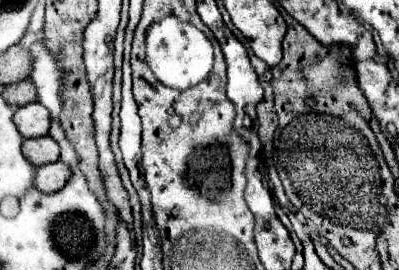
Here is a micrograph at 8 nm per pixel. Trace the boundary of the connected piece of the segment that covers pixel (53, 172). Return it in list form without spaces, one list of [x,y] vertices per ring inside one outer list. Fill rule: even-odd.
[[[63,162],[45,164],[45,166],[39,166],[39,168],[35,170],[33,186],[35,186],[39,192],[51,194],[51,192],[57,192],[59,188],[63,188],[63,184],[67,182],[69,174],[71,174],[71,172],[69,172],[69,168],[67,168]]]

